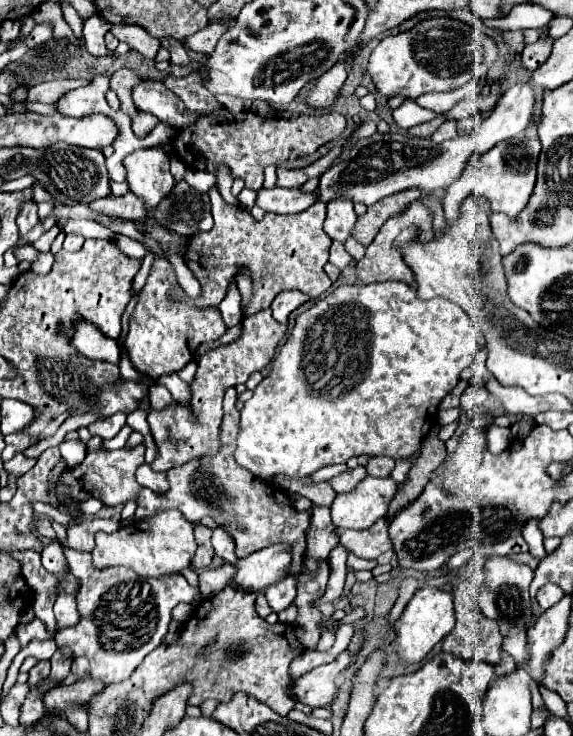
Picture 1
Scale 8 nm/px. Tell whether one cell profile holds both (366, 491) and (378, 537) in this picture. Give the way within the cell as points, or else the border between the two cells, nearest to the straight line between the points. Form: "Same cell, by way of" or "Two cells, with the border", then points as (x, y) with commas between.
Two cells, with the border (339, 534), (342, 531), (350, 529), (364, 530), (373, 526), (373, 524), (377, 522), (377, 520), (385, 519)

